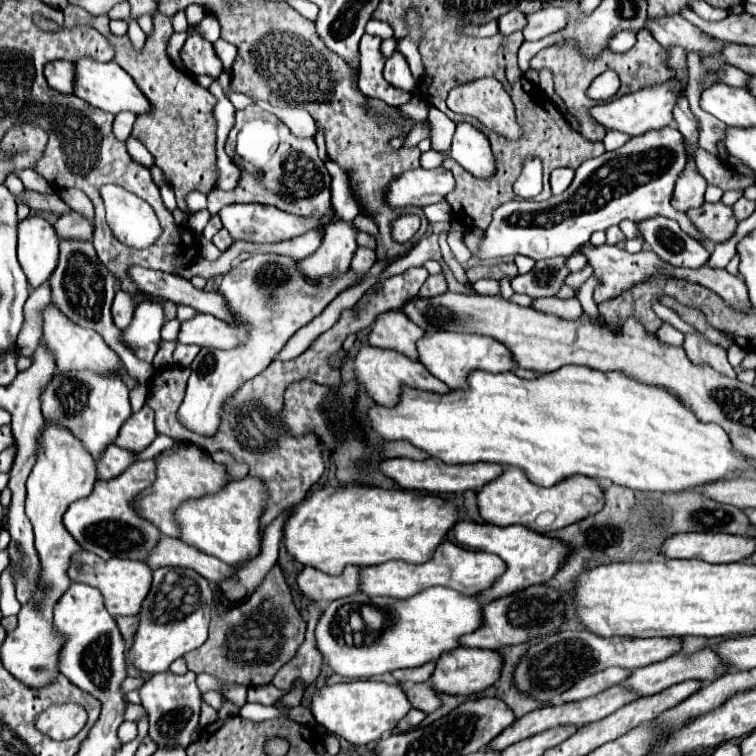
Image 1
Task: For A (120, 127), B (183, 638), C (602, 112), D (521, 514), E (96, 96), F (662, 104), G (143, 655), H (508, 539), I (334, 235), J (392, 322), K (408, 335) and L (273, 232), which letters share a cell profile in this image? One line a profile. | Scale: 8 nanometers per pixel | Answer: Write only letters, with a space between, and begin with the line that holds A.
A
B G
C F
D
E
H
I
J K
L

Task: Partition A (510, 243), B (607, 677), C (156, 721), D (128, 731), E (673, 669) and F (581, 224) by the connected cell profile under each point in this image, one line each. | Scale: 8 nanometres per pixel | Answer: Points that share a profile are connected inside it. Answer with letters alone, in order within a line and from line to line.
A F
B
C
D
E

